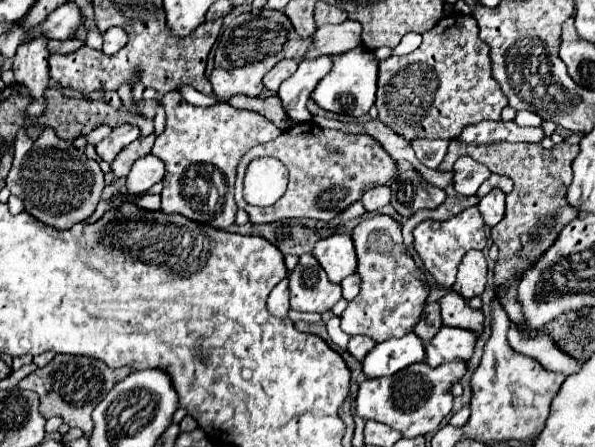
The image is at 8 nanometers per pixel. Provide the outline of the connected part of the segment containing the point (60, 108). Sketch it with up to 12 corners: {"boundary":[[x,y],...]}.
{"boundary":[[60,88],[46,90],[48,120],[56,136],[72,142],[118,118],[138,122],[142,136],[154,120],[114,110],[104,100],[70,98]]}

